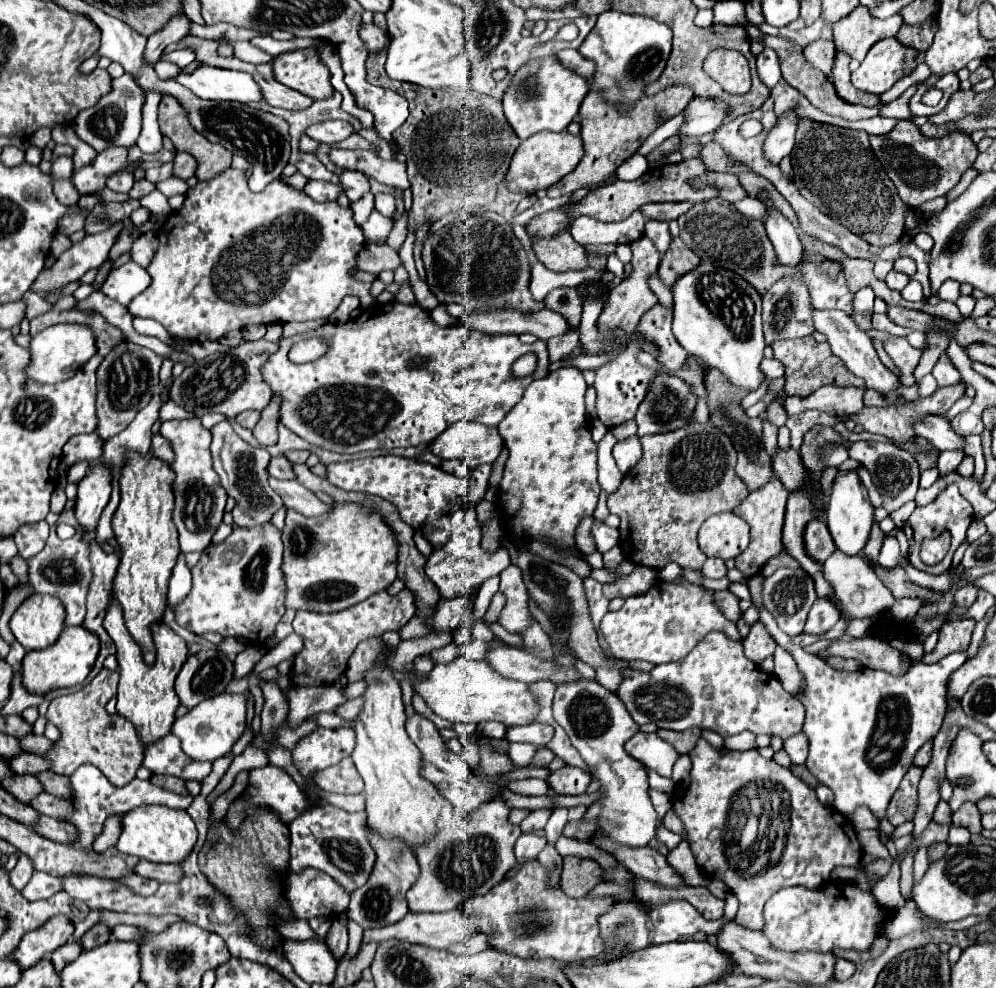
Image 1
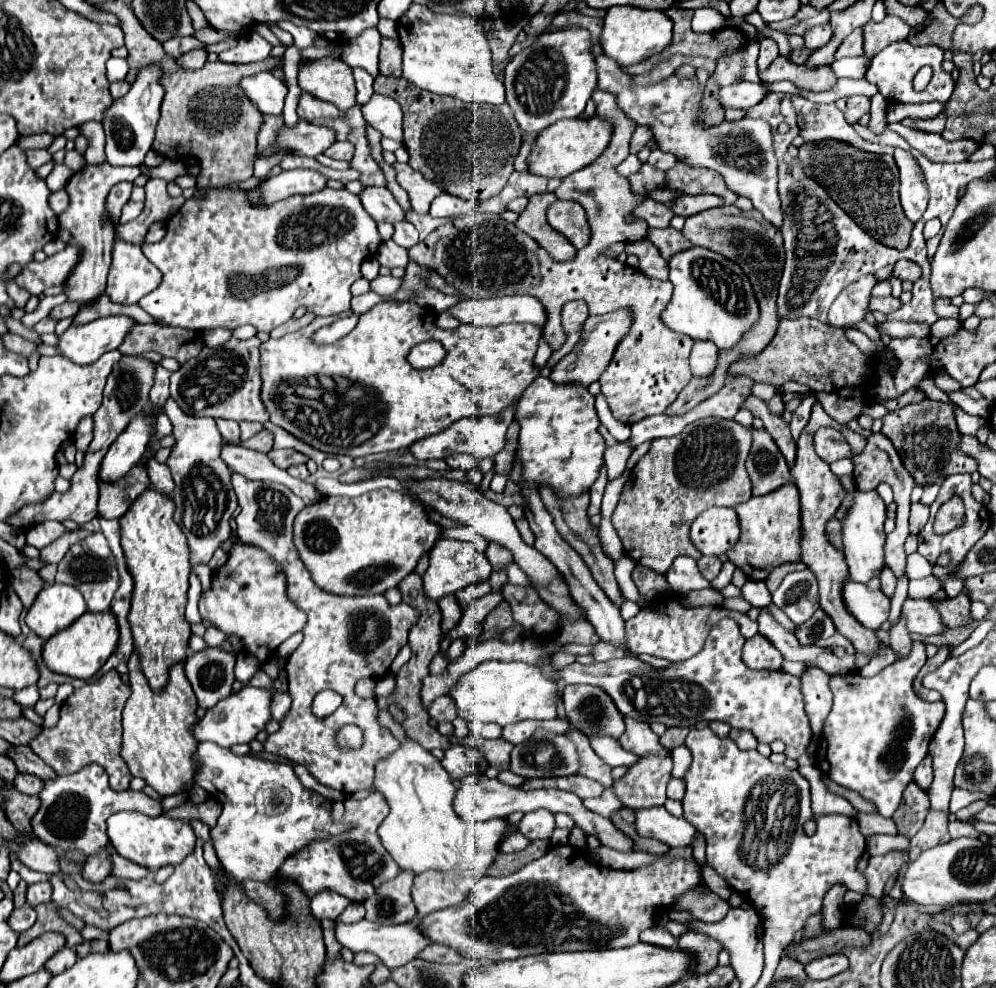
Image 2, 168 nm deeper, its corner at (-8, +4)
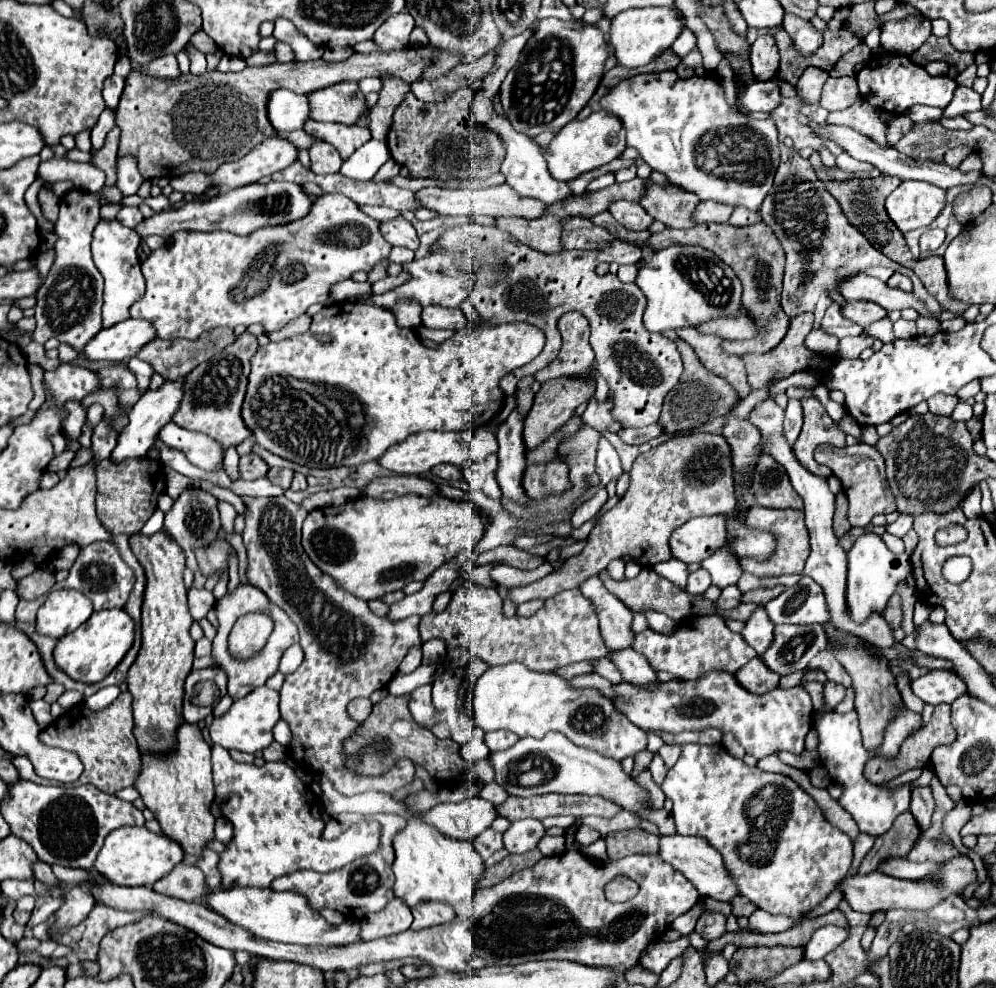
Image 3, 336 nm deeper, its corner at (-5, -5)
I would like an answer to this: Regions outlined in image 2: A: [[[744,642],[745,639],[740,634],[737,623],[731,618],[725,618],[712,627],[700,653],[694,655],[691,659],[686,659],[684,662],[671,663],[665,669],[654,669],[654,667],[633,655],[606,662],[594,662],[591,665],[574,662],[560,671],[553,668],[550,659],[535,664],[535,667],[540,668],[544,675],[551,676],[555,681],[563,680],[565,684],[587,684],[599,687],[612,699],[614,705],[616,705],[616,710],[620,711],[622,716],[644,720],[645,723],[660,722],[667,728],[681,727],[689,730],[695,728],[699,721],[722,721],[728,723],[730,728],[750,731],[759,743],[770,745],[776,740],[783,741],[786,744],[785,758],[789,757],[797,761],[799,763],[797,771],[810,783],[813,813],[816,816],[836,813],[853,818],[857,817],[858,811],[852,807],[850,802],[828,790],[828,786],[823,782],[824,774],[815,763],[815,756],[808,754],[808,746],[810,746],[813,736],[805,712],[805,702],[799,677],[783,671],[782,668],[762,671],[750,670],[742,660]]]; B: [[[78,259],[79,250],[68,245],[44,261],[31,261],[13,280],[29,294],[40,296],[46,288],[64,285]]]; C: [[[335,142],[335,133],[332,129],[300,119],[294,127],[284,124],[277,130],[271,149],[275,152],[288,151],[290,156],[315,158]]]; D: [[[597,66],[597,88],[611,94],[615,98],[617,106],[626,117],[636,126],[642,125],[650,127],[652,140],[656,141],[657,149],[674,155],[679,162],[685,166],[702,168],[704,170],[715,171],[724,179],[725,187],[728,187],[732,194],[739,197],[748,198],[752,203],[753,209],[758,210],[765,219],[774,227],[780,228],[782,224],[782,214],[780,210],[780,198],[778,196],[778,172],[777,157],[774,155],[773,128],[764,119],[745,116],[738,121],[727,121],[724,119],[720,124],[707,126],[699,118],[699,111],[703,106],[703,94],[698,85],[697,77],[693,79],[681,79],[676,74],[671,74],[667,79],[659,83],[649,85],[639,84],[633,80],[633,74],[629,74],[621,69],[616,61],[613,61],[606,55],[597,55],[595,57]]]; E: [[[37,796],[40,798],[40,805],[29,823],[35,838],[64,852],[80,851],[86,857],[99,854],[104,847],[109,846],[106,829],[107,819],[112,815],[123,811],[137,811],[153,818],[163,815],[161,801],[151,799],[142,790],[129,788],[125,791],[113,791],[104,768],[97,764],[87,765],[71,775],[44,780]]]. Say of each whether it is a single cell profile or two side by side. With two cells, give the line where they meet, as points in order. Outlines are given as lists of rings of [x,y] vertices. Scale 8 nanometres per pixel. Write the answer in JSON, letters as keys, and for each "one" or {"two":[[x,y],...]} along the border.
{"A":"one","B":"one","C":"one","D":"one","E":"one"}

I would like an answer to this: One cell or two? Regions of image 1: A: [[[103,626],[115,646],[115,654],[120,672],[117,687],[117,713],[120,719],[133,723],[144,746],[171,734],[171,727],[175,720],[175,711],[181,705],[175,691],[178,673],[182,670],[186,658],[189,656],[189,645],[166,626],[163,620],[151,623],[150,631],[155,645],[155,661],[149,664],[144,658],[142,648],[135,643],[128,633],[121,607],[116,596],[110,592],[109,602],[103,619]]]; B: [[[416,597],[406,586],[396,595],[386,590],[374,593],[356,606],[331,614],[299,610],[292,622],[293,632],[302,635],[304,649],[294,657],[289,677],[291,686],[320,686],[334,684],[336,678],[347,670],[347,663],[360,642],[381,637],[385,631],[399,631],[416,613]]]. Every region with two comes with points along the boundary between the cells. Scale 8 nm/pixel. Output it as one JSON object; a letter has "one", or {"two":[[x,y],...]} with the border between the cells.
{"A":"one","B":"one"}

